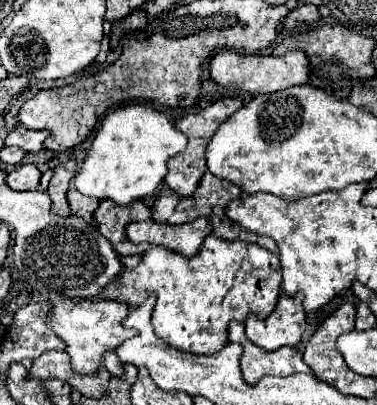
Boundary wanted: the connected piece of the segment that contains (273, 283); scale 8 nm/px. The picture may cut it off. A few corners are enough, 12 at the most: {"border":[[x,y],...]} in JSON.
{"border":[[208,235],[184,259],[150,247],[104,289],[156,295],[154,333],[194,355],[224,347],[230,321],[266,319],[278,255]]}

